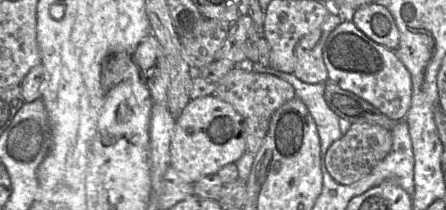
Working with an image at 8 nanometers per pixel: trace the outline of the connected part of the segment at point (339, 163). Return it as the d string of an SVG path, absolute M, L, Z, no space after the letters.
M354 123L347 133L331 144L325 166L331 177L341 185L351 185L367 176L391 151L392 132L375 124Z

